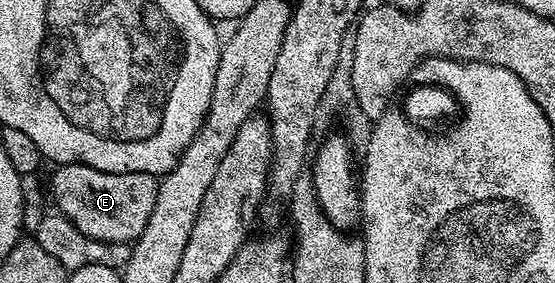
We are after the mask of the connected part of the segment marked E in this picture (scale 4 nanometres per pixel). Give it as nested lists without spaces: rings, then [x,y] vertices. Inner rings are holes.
[[[62,165],[55,171],[52,197],[60,216],[92,239],[135,242],[154,211],[157,178],[148,173],[107,173],[85,165]]]

